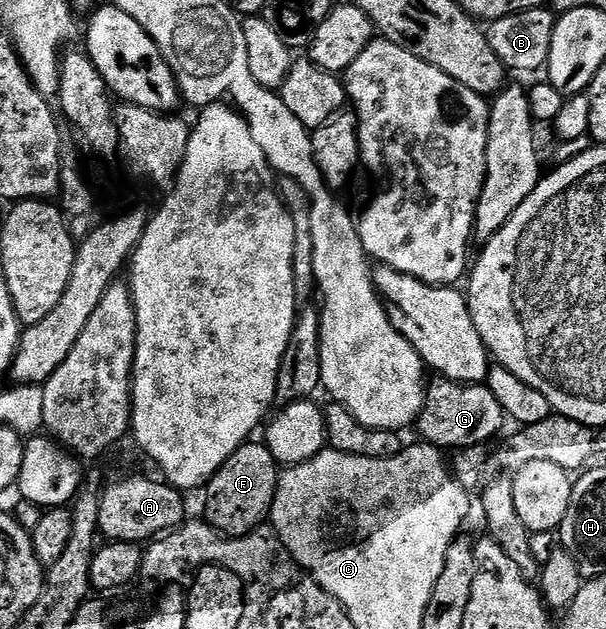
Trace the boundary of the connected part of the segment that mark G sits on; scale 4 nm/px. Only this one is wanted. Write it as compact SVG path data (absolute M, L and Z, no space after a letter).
M437 375L428 382L425 408L415 422L415 429L421 432L422 442L436 445L442 451L456 451L489 443L504 425L507 425L505 412L499 399L491 395L488 384L462 385L460 381Z

